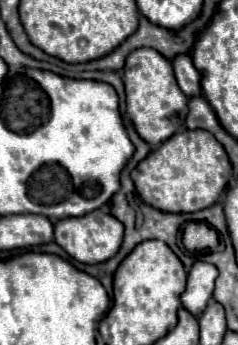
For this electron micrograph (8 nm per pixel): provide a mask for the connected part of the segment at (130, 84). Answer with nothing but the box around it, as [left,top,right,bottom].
[124,48,188,146]

